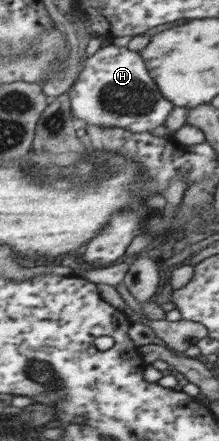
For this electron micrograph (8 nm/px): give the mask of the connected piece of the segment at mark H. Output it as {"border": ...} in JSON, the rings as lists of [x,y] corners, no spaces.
{"border":[[[111,41],[86,60],[83,71],[67,94],[77,123],[117,127],[131,133],[151,133],[157,126],[164,125],[173,110],[173,103],[161,94],[140,52],[116,47]]]}

